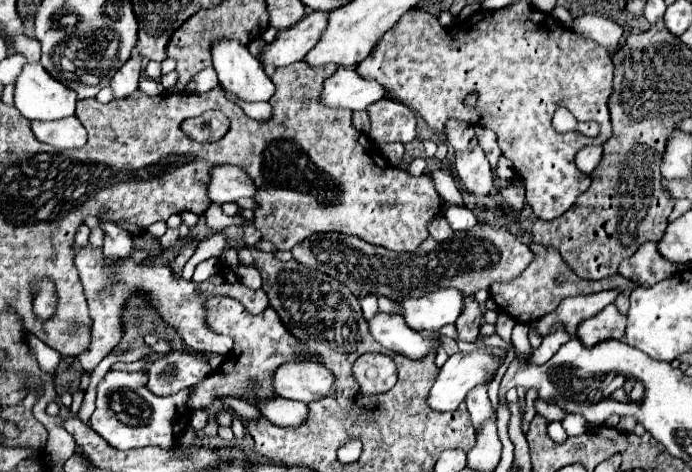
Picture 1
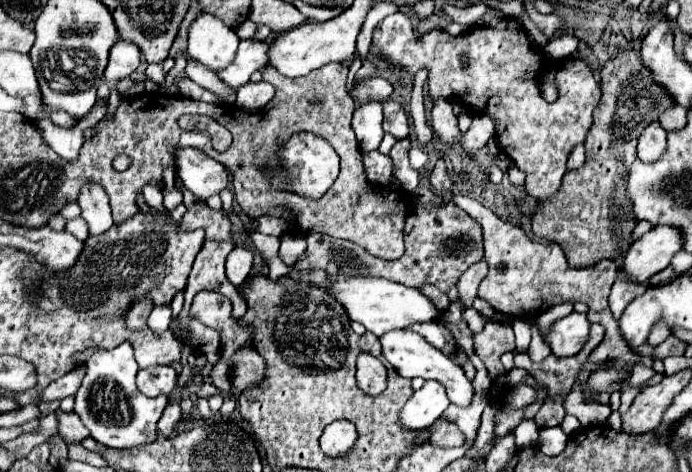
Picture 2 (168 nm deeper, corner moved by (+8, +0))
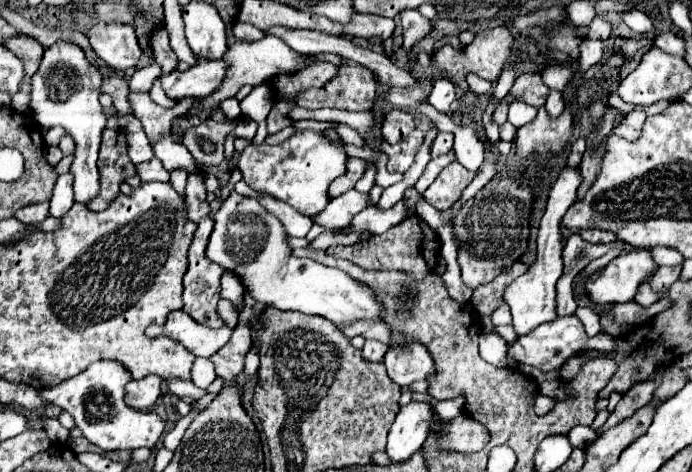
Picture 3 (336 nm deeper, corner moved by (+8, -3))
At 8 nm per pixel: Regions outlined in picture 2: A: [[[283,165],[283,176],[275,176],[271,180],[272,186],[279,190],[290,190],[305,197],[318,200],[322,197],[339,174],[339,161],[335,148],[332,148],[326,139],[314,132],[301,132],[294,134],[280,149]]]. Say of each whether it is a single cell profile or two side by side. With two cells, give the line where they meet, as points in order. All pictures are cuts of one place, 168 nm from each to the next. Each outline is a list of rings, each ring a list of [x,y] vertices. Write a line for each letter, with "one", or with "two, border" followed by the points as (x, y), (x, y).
A: one

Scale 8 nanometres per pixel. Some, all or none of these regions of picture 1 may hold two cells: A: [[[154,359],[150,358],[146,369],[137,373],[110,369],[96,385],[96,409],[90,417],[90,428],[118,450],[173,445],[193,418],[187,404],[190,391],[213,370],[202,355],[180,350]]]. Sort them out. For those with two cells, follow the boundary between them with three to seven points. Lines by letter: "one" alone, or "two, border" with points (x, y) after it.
A: two, border (146, 369), (147, 388), (155, 394), (167, 395), (183, 388), (191, 389)

